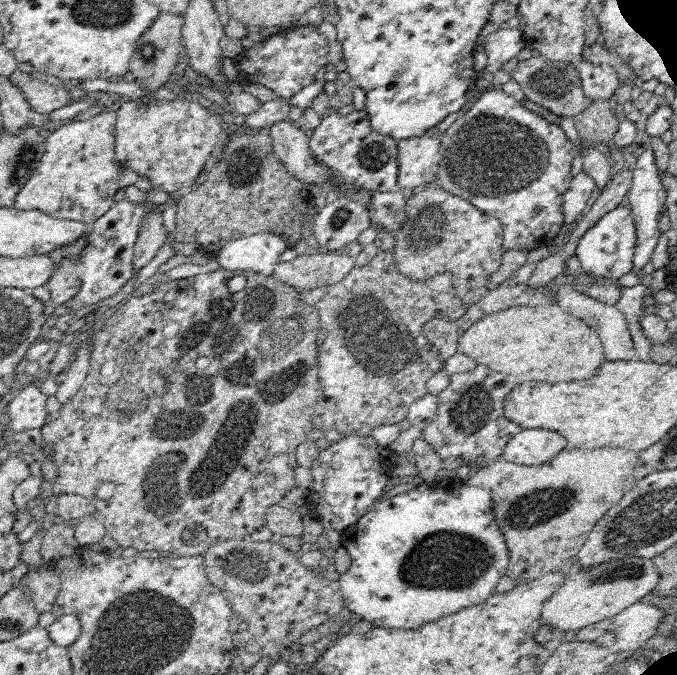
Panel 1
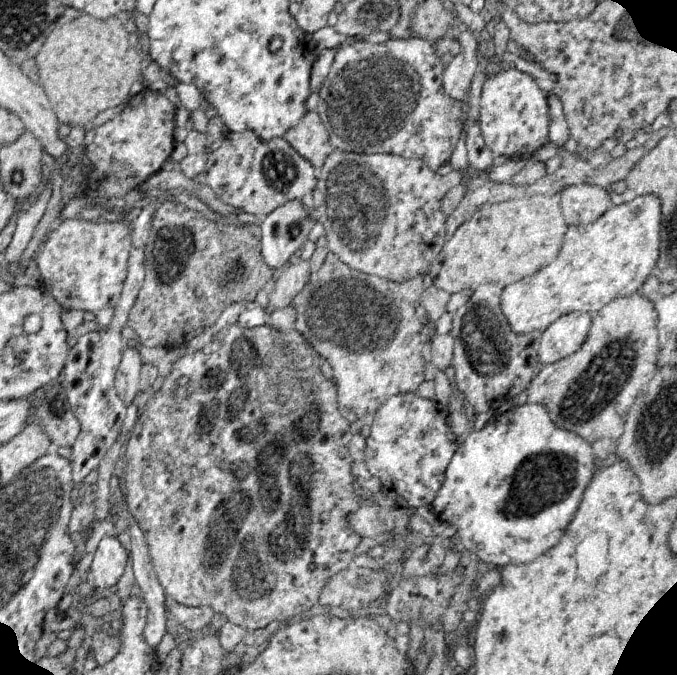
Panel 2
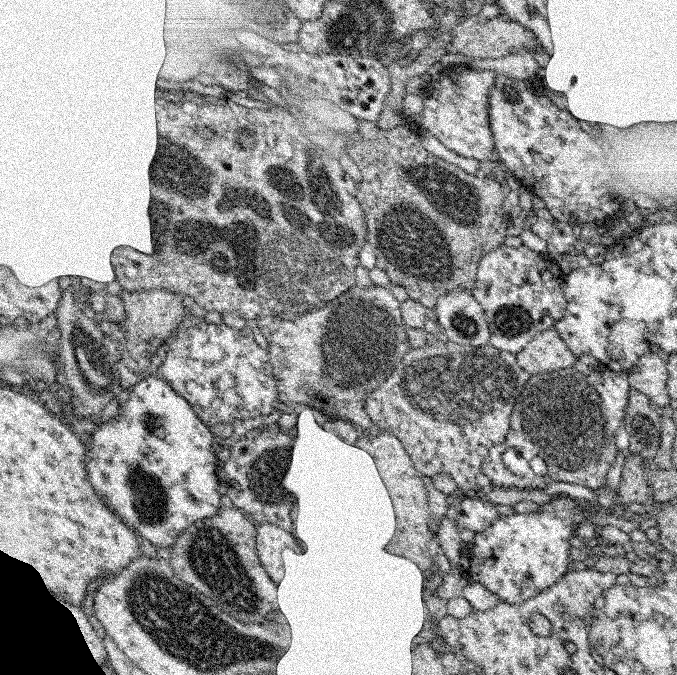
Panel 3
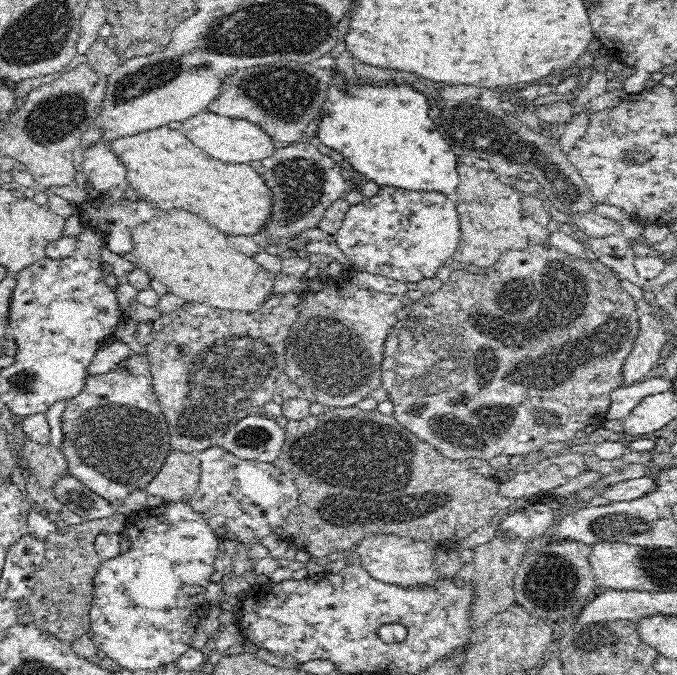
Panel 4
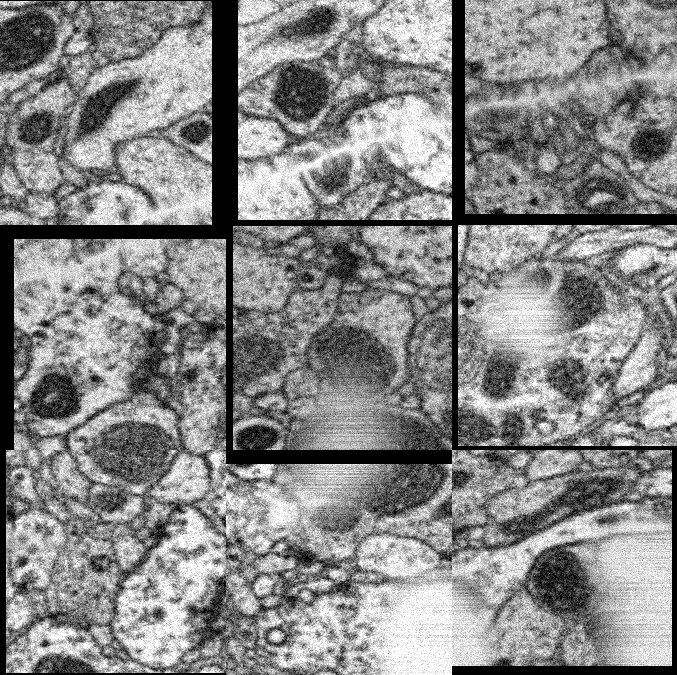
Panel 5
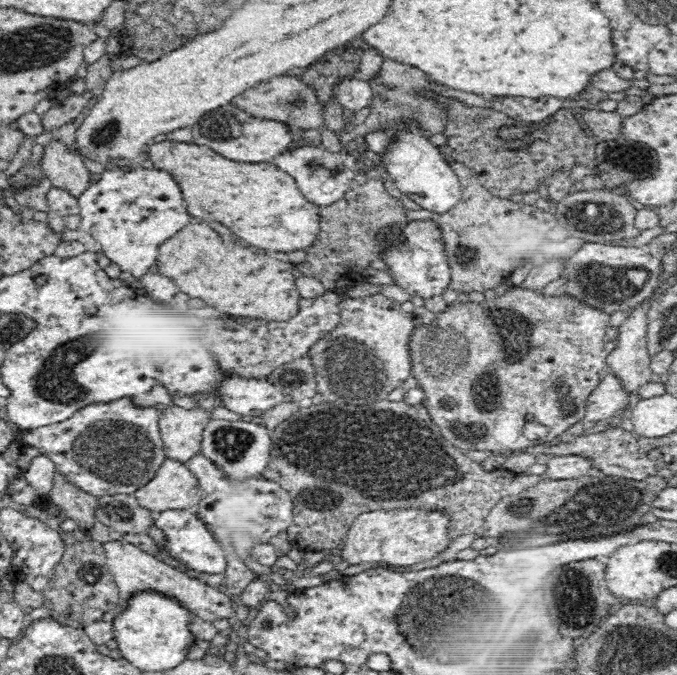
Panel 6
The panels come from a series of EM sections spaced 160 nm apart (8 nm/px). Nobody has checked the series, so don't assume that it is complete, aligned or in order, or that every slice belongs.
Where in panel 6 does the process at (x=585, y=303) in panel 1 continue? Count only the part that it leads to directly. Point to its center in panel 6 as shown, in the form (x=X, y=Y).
(x=293, y=15)

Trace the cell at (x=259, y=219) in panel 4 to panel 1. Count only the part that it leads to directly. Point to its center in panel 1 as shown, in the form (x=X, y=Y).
(x=631, y=404)

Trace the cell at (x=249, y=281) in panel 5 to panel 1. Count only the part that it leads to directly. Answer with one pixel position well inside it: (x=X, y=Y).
(x=544, y=343)

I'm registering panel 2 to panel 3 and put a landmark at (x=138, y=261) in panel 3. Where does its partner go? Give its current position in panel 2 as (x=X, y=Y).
(x=310, y=550)

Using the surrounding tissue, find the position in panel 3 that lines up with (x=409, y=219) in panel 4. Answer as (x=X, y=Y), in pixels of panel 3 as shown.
(x=205, y=373)

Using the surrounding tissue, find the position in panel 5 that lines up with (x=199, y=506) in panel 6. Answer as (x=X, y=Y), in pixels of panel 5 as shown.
(x=210, y=502)

